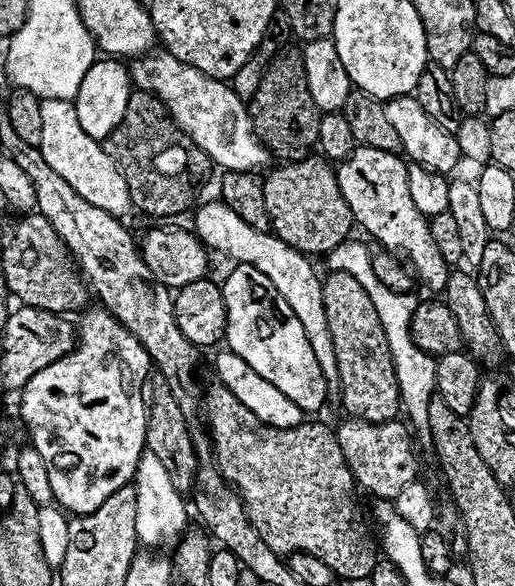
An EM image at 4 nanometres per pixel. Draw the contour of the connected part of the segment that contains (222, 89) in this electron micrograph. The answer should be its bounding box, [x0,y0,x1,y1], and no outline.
[131,49,270,171]

